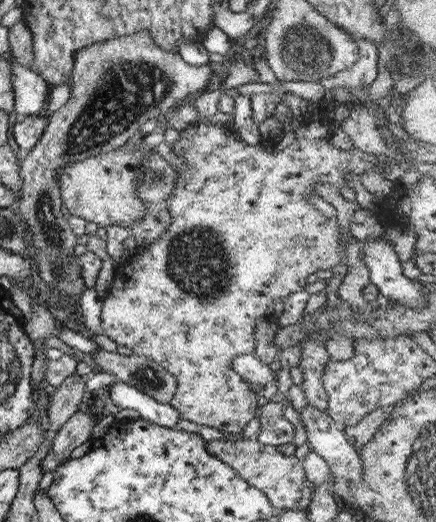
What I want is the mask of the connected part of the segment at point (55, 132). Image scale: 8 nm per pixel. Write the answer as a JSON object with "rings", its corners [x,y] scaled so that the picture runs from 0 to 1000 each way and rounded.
{"rings":[[[328,67],[243,75],[174,102],[165,140],[151,161],[161,172],[158,190],[108,230],[94,264],[71,282],[44,318],[41,335],[50,343],[50,356],[39,389],[46,418],[60,429],[69,454],[85,531],[115,557],[128,561],[142,596],[161,600],[161,605],[177,600],[174,579],[200,544],[181,529],[179,492],[170,490],[174,456],[156,435],[151,408],[142,402],[131,354],[138,343],[133,335],[154,312],[278,282],[321,247],[326,236],[376,222],[385,209],[401,205],[404,193],[417,193],[440,178],[468,174],[482,142],[482,128],[436,126],[436,121],[424,121],[406,102],[372,96],[342,71]]]}

